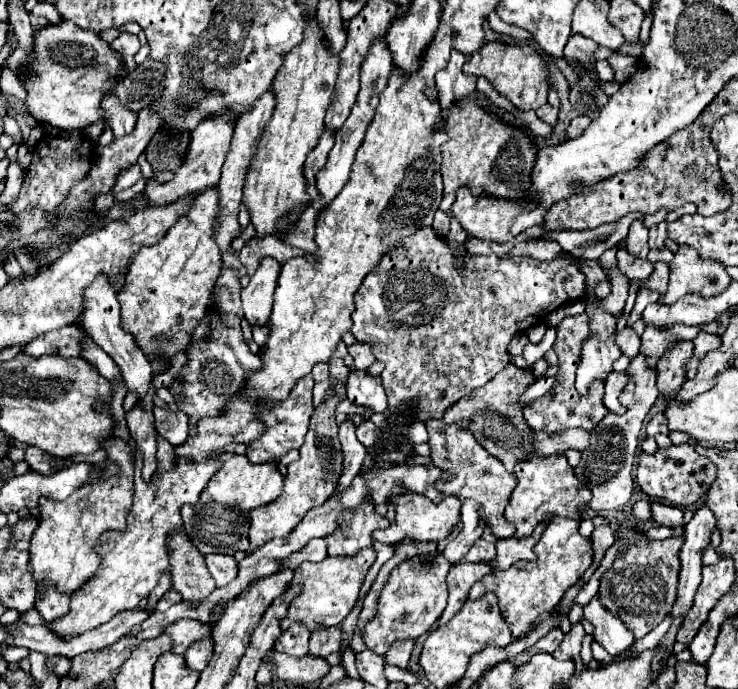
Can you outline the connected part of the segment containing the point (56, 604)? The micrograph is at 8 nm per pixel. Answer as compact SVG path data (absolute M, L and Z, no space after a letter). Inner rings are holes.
M48 586L44 588L44 594L40 596L40 600L36 600L36 610L42 614L46 624L52 624L52 620L58 620L60 616L68 614L68 604L70 604L68 596Z

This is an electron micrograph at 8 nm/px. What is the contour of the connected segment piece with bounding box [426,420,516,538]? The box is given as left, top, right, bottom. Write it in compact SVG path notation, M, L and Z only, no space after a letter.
M428 420L426 428L430 434L428 444L432 446L432 462L450 476L450 480L438 482L436 488L442 494L454 494L460 498L478 500L484 508L482 516L484 516L486 524L492 528L492 532L498 538L510 538L516 532L516 528L504 518L504 508L510 500L510 492L516 486L514 474L510 474L504 468L504 464L500 464L500 460L496 460L492 454L488 454L488 450L484 446L480 446L480 442L466 428L460 428L458 424L446 426L444 420Z

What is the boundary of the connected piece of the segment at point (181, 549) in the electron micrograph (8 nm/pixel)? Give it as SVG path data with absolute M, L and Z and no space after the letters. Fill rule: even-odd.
M172 532L168 538L172 588L182 594L186 602L200 602L214 592L214 580L208 574L204 556L192 546L184 532Z

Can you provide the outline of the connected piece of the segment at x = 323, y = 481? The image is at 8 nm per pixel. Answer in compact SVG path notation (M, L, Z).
M330 392L328 400L316 406L310 418L310 430L306 434L306 442L300 448L300 460L288 464L288 474L284 476L284 490L282 494L270 502L268 506L254 508L250 512L250 550L248 554L256 552L262 544L272 538L286 538L290 532L302 522L306 512L312 506L322 506L334 492L340 480L340 472L344 468L342 460L342 446L338 440L338 424L334 422L334 410L338 406L338 398Z

